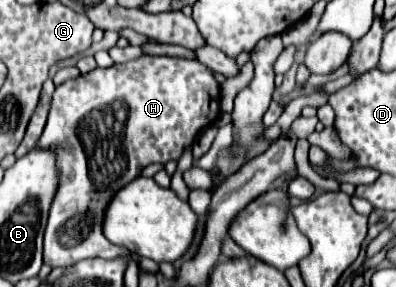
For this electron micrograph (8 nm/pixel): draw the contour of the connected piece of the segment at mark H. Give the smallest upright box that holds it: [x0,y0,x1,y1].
[38,55,220,267]

